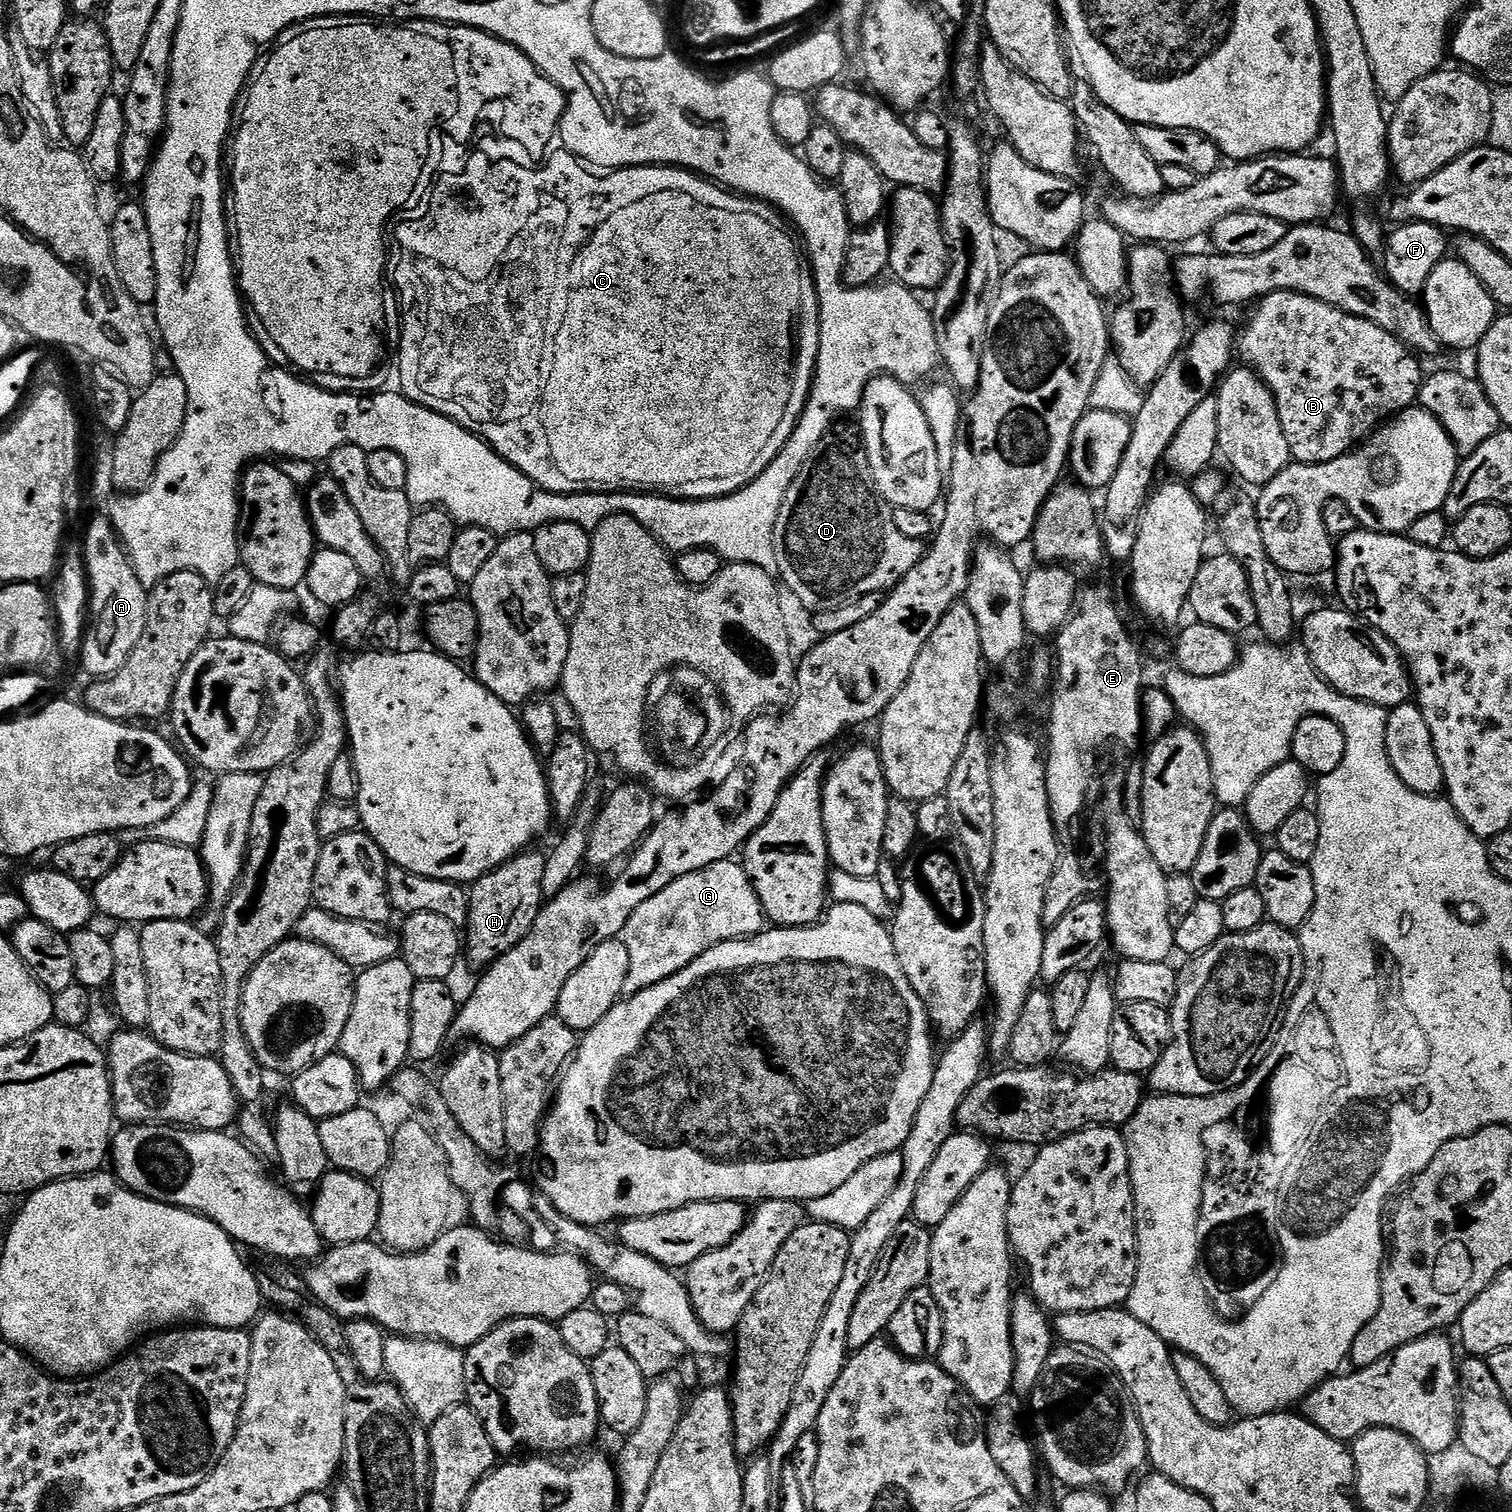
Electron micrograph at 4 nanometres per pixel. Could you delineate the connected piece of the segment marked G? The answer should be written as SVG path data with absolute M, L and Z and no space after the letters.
M735 859L723 860L700 872L678 878L674 882L670 882L670 886L666 886L666 890L654 894L646 902L642 902L642 906L638 906L638 910L634 910L630 922L626 922L622 939L626 950L630 950L630 974L626 978L624 996L637 996L642 990L670 979L674 974L678 974L678 970L690 966L690 962L694 962L702 954L706 954L706 950L710 950L722 942L747 940L760 935L765 928L764 908L760 904L758 894L754 890L752 880L743 863L737 862Z

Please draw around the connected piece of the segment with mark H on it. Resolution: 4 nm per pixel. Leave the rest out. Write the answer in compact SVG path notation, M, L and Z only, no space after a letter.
M528 850L471 885L468 898L466 960L491 966L530 934L546 897L542 886L545 853Z

